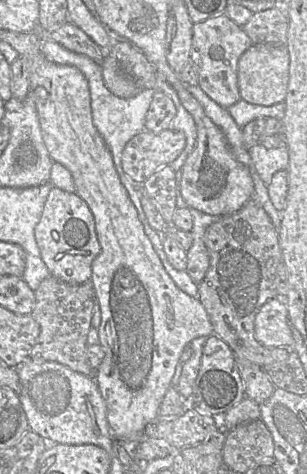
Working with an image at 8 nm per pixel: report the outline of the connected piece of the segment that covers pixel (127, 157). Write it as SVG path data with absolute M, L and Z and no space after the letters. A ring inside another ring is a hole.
M142 130L123 149L122 168L133 182L142 184L157 170L169 166L181 154L185 145L186 137L182 131Z

